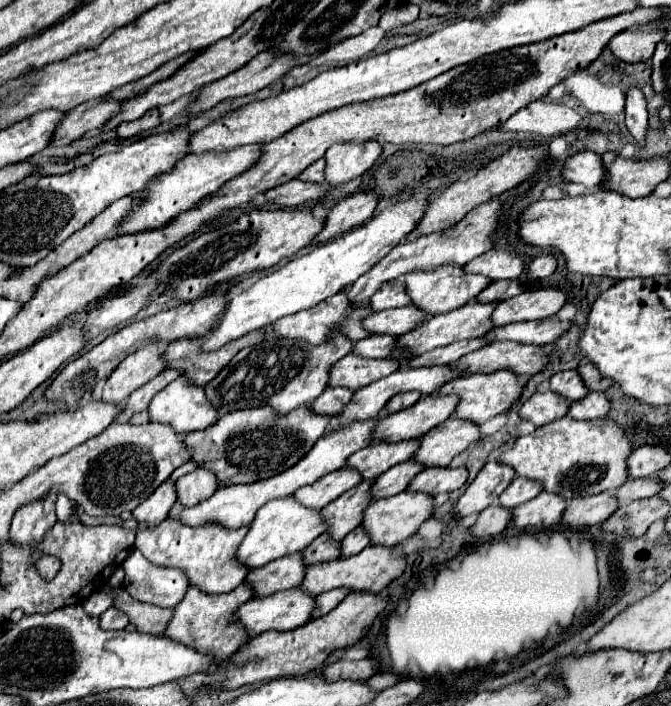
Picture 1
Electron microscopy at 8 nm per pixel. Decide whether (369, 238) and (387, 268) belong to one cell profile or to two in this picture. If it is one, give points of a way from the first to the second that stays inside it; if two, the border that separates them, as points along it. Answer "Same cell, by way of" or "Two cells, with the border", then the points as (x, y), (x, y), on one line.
Two cells, with the border (345, 290), (364, 273), (367, 273), (378, 261), (381, 261), (394, 247), (405, 241)

